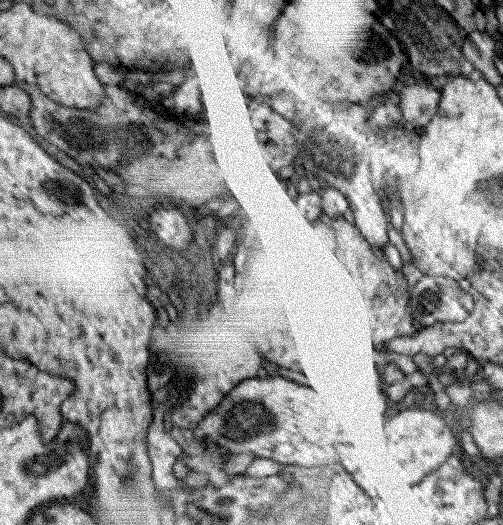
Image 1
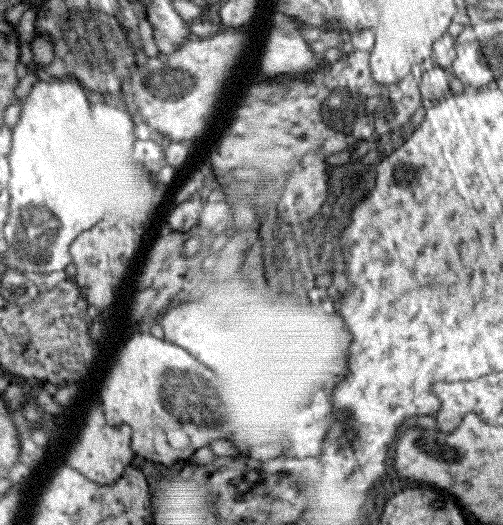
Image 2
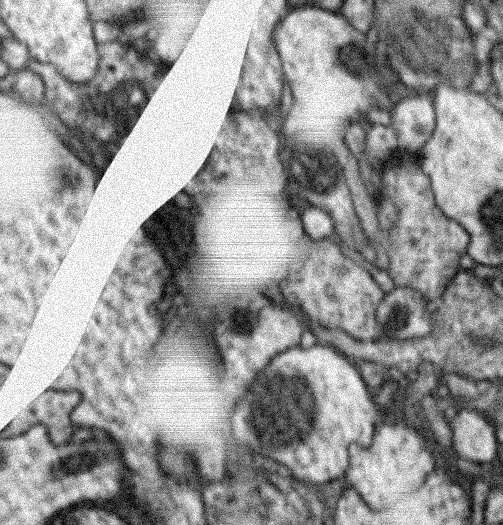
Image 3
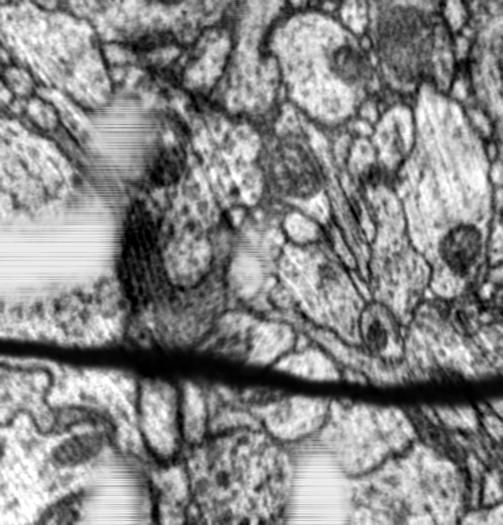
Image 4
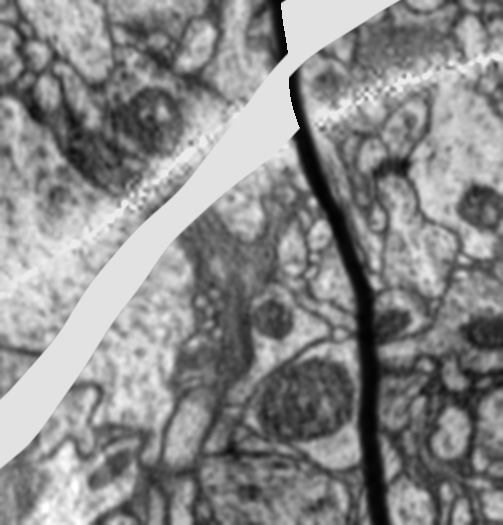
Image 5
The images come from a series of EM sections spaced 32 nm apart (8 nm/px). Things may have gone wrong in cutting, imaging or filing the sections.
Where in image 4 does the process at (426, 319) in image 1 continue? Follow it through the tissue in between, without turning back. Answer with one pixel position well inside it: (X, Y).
(379, 330)

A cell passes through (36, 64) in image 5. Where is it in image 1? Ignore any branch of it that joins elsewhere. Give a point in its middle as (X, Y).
(2, 72)

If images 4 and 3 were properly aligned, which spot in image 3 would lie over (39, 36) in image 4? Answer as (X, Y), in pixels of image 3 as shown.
(42, 16)

